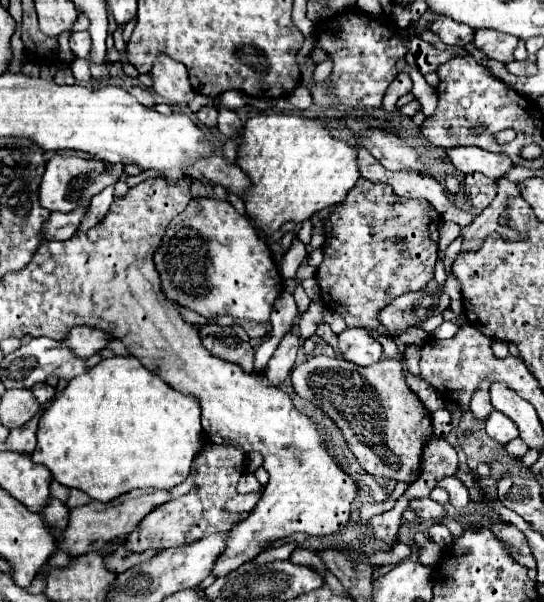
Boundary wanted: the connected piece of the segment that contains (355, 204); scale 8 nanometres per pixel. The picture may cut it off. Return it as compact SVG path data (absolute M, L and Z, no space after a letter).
M360 178L348 192L346 200L332 206L328 220L324 222L324 262L316 270L320 284L320 300L326 308L336 310L346 326L378 328L376 314L388 306L396 296L412 290L426 288L434 280L434 264L438 258L438 228L440 214L424 198L400 198L386 184L372 184L372 180Z

